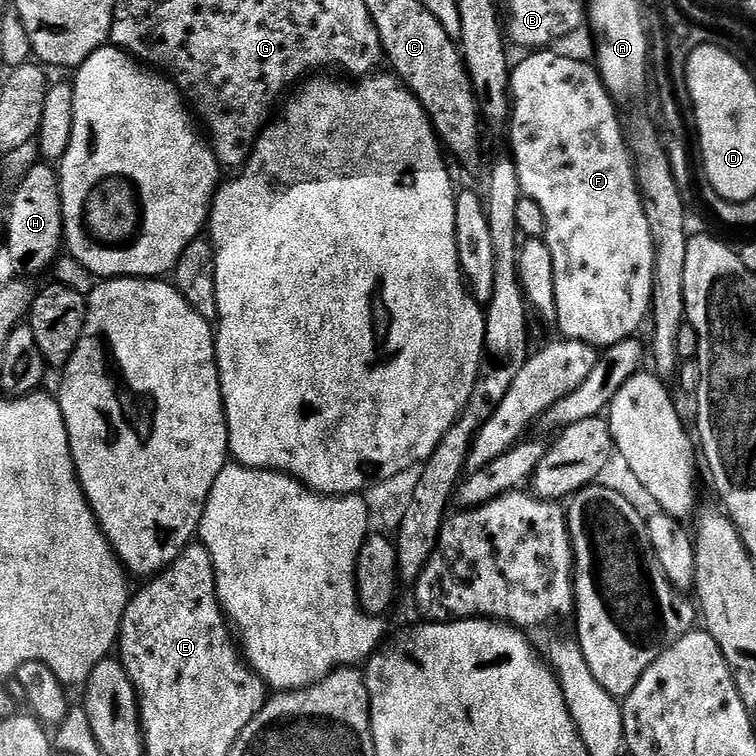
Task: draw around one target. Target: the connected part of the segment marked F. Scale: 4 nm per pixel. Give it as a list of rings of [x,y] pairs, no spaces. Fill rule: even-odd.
[[[536,50],[520,65],[510,72],[510,123],[507,125],[510,134],[510,154],[519,176],[521,193],[529,200],[538,203],[546,218],[544,241],[554,258],[554,294],[556,295],[556,315],[554,323],[561,337],[565,340],[577,340],[590,344],[597,350],[614,346],[623,340],[631,340],[637,335],[640,327],[645,327],[652,311],[652,278],[656,247],[650,238],[650,222],[646,222],[646,210],[640,197],[640,188],[636,185],[636,169],[632,163],[632,153],[626,139],[625,129],[620,128],[620,116],[616,113],[617,101],[610,95],[600,79],[600,73],[591,63],[583,64],[572,56],[559,56],[556,50]]]

